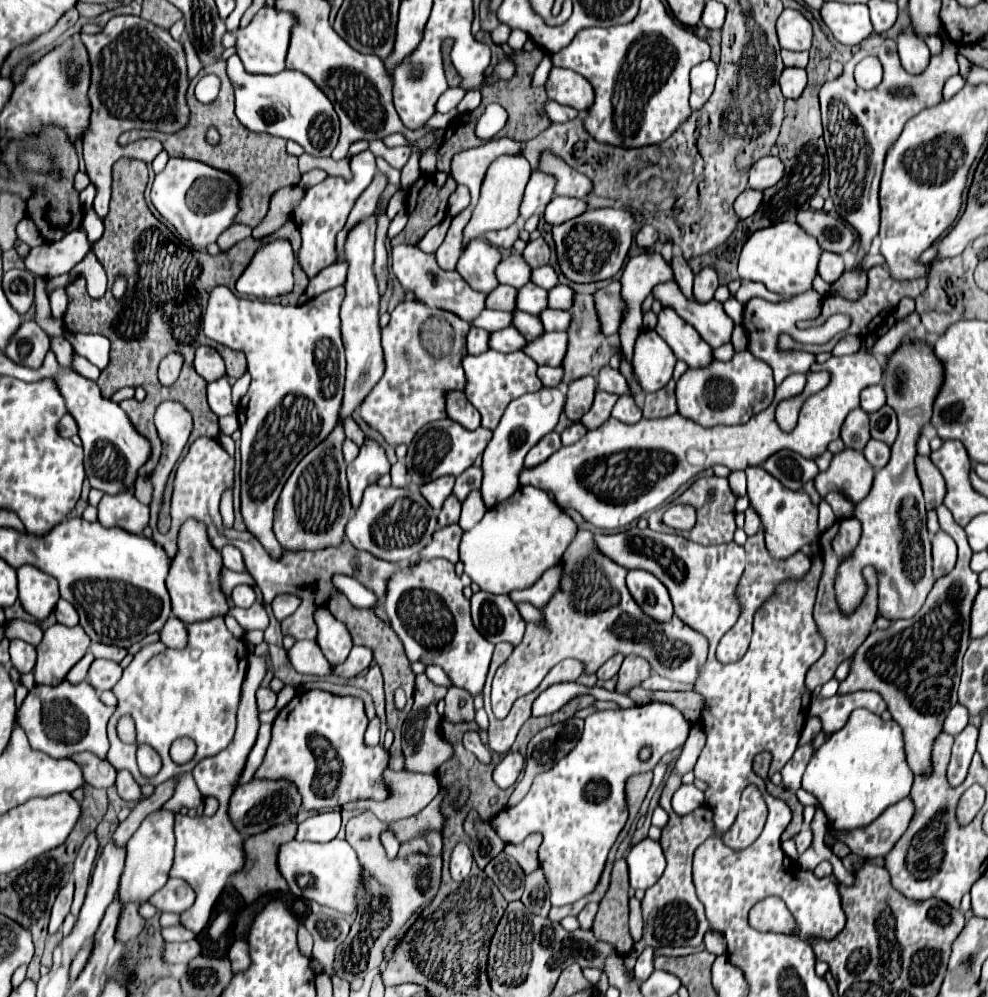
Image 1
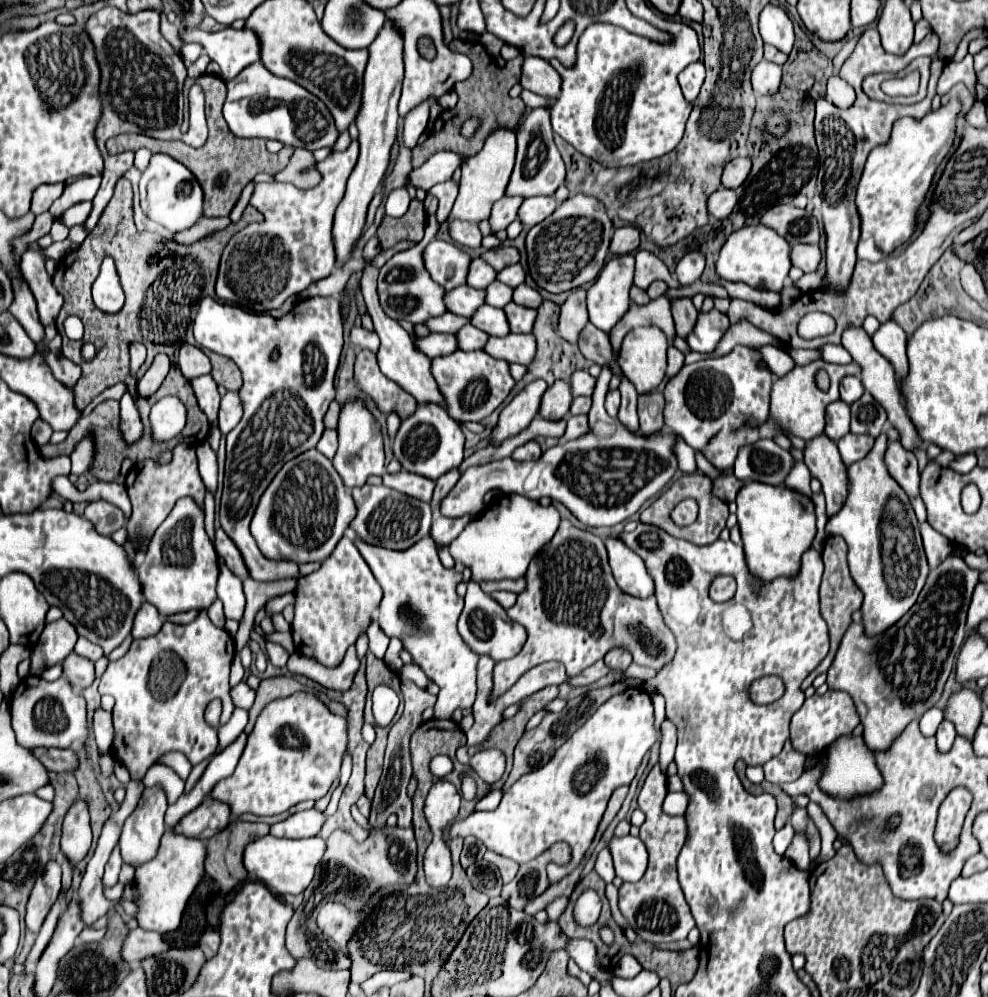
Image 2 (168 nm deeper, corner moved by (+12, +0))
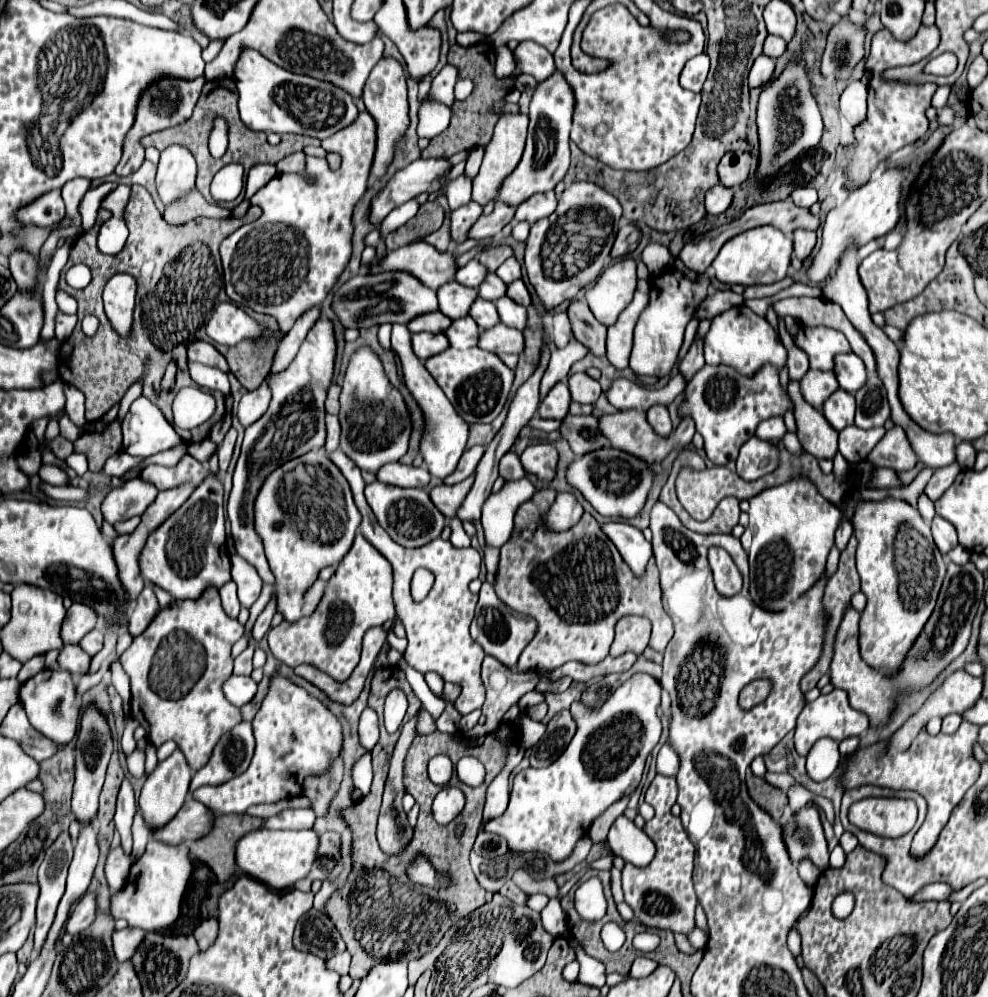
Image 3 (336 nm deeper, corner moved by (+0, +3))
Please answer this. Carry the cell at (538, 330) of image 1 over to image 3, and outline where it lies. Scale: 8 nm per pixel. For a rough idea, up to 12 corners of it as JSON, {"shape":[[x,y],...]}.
{"shape":[[476,299],[470,317],[480,329],[500,323],[492,301]]}

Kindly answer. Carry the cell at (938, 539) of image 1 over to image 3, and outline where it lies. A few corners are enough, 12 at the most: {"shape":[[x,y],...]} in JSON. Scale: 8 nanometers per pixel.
{"shape":[[938,515],[932,535],[942,555],[958,545],[956,529]]}

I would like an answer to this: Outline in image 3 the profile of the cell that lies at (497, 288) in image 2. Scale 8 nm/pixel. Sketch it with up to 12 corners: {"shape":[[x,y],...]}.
{"shape":[[488,273],[478,287],[488,301],[504,297],[508,285],[496,273]]}

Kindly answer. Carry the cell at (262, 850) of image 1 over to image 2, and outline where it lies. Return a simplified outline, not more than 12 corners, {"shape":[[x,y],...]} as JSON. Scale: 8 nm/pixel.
{"shape":[[230,822],[212,836],[204,868],[222,892],[246,880],[244,846],[268,824]]}

